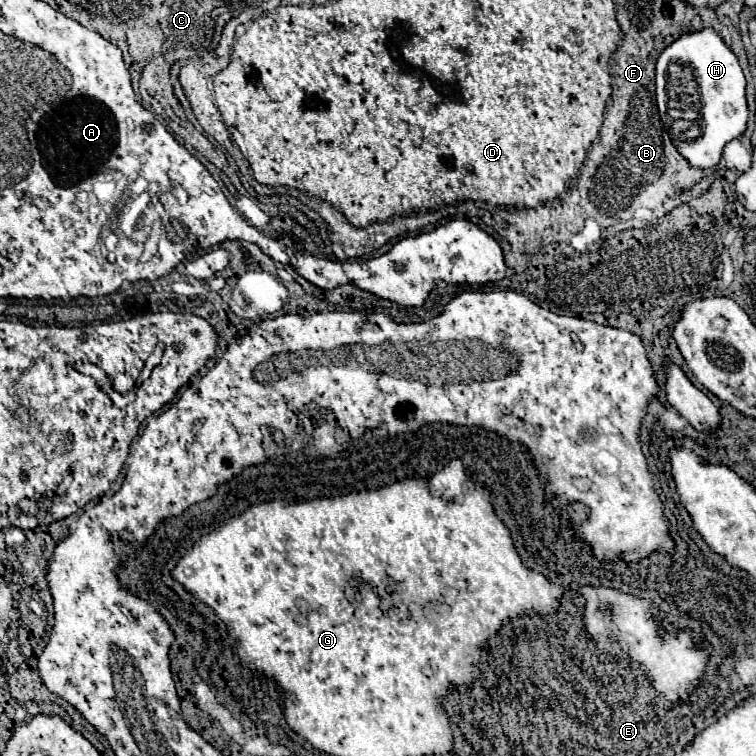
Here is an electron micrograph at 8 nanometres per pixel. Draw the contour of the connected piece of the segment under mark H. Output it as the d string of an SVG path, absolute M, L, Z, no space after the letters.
M711 26L681 34L657 60L655 86L659 116L675 148L691 166L717 166L725 144L745 132L749 118L745 76L733 50Z

